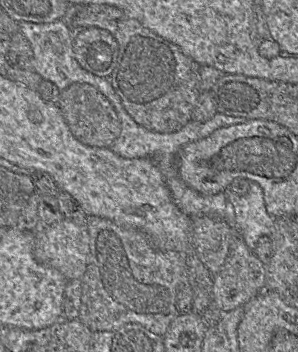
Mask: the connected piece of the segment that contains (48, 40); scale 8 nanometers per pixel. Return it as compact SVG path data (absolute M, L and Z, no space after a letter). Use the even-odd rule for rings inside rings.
M62 19L44 24L26 21L18 23L19 31L27 38L33 50L33 70L43 79L53 82L61 91L75 82L88 83L96 89L97 86L110 83L108 78L96 76L88 73L84 68L78 67L73 51L73 35L75 31L72 31Z

